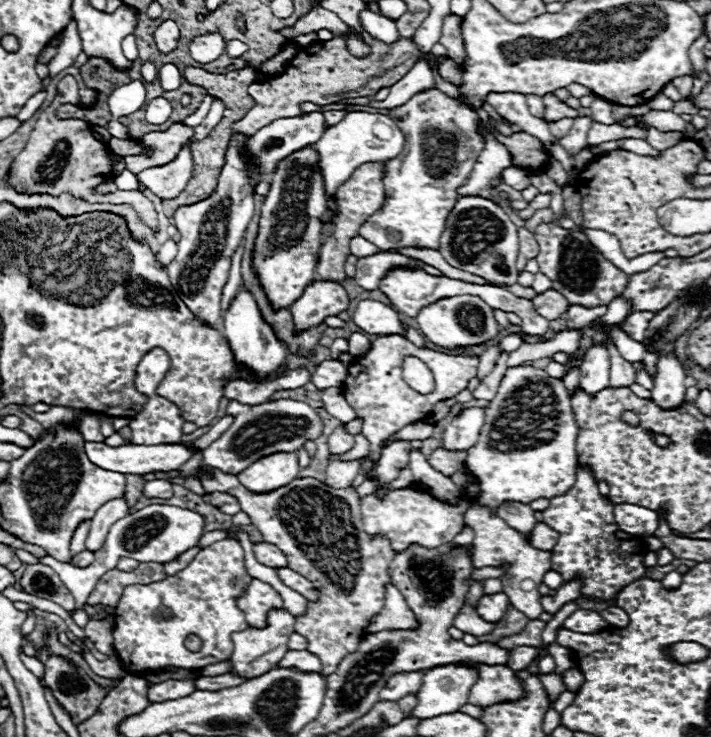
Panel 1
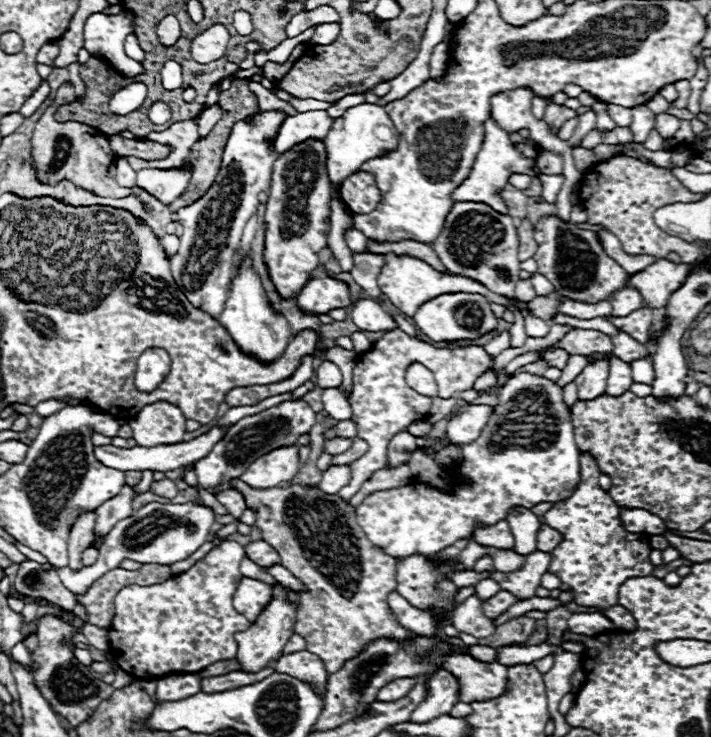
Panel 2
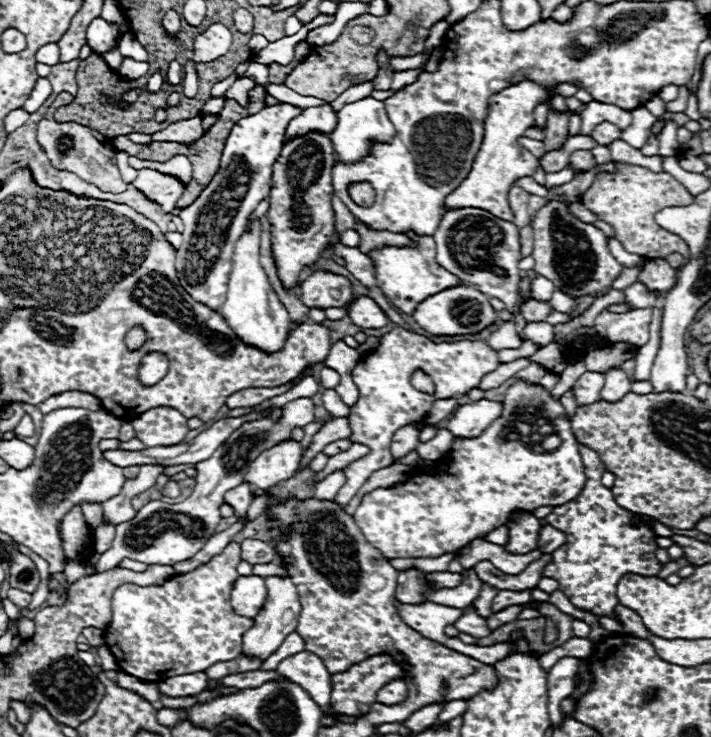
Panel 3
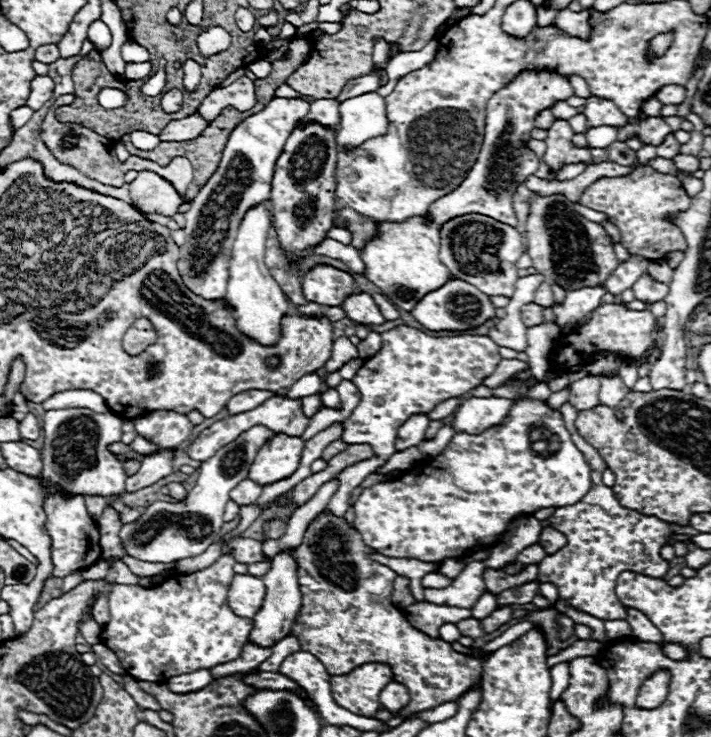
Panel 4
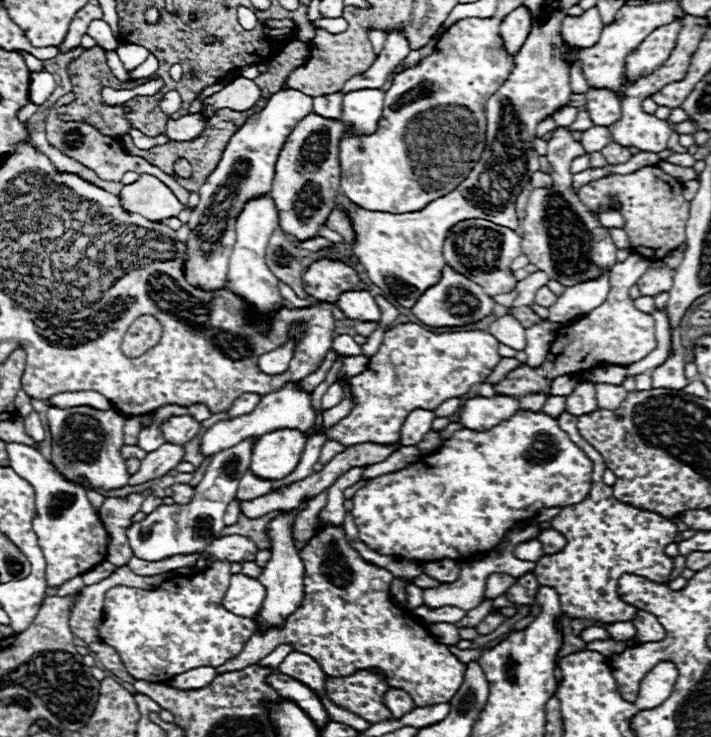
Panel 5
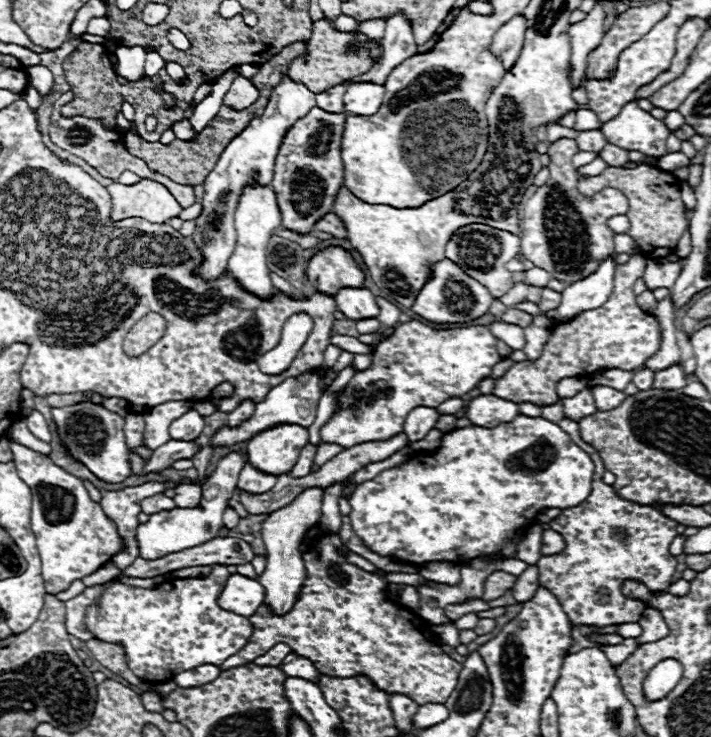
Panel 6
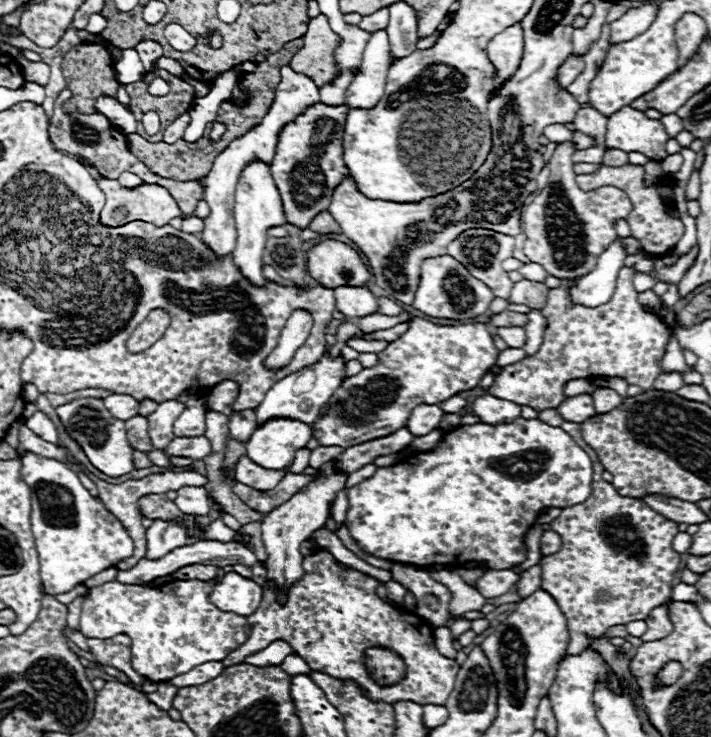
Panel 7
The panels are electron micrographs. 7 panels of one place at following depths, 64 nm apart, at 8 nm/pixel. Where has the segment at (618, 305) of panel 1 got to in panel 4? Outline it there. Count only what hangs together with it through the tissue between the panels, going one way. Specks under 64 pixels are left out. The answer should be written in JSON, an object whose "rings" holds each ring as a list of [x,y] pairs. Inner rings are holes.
{"rings":[[[642,276],[634,286],[634,298],[640,300],[640,302],[660,302],[666,294],[668,294],[668,286],[666,284],[658,284],[654,280],[650,280],[648,276]]]}

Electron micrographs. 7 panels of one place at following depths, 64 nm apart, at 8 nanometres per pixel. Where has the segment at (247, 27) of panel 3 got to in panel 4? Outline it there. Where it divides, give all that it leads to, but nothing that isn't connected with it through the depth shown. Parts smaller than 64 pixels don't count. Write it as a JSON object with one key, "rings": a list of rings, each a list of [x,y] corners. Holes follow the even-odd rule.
{"rings":[[[239,7],[237,16],[239,17],[239,28],[242,31],[248,32],[253,29],[256,24],[256,19],[249,9]]]}

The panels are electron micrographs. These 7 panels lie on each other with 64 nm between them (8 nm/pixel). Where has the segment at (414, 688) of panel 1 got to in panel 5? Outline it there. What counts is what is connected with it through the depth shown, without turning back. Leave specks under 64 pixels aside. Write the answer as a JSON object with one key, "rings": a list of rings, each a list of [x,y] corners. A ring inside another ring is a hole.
{"rings":[[[388,688],[388,692],[384,694],[384,704],[388,706],[388,710],[392,712],[394,718],[402,718],[404,714],[408,714],[416,708],[412,698],[400,688]]]}

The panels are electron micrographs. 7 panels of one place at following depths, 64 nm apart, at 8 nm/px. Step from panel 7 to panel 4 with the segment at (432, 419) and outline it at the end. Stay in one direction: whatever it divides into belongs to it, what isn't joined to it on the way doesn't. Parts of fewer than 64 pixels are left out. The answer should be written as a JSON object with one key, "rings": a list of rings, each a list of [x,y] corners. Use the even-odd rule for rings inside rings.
{"rings":[[[416,414],[416,418],[410,418],[404,426],[400,426],[396,434],[396,452],[402,452],[410,446],[418,446],[424,440],[424,432],[430,424],[430,418],[426,414]]]}

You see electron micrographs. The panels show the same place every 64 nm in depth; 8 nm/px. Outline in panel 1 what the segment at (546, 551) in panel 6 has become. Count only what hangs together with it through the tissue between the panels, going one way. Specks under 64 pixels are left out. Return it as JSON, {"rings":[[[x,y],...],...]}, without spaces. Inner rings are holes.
{"rings":[[[538,522],[538,524],[534,526],[530,538],[532,538],[532,546],[536,546],[538,550],[548,550],[548,552],[550,552],[550,550],[556,546],[558,534],[556,534],[550,526]]]}

